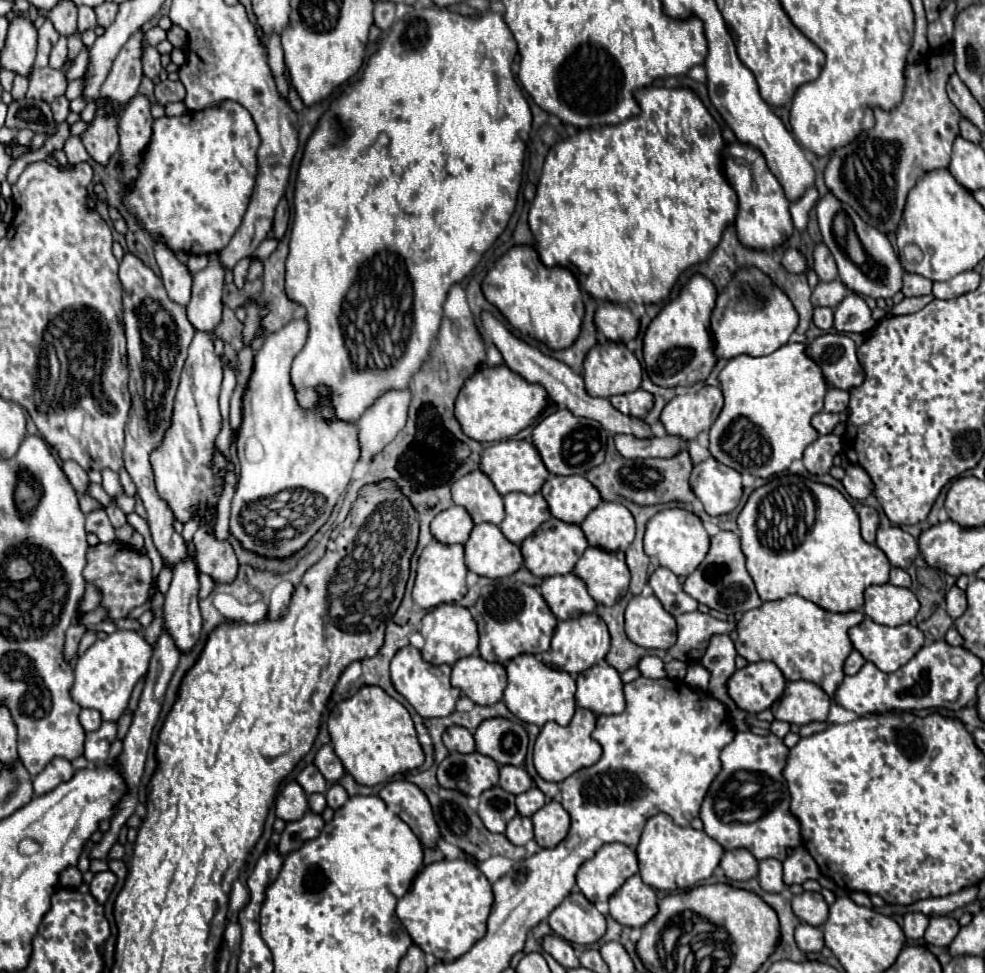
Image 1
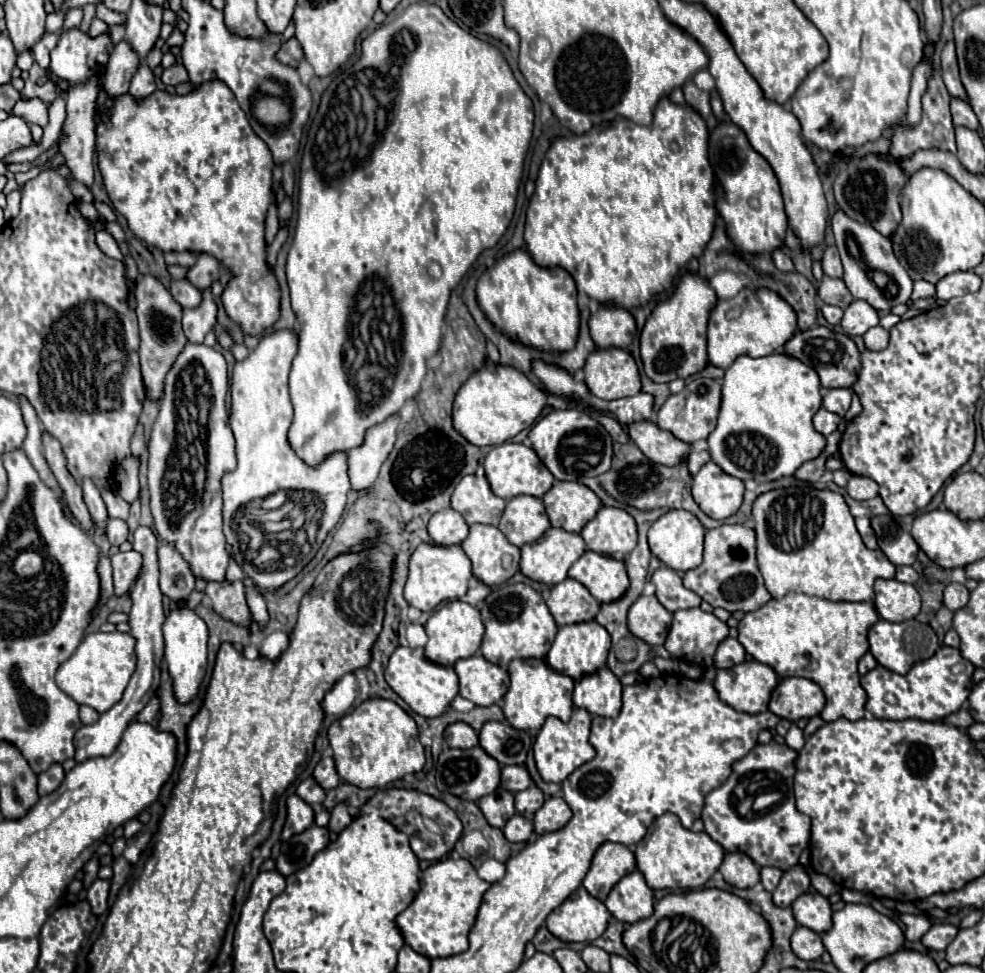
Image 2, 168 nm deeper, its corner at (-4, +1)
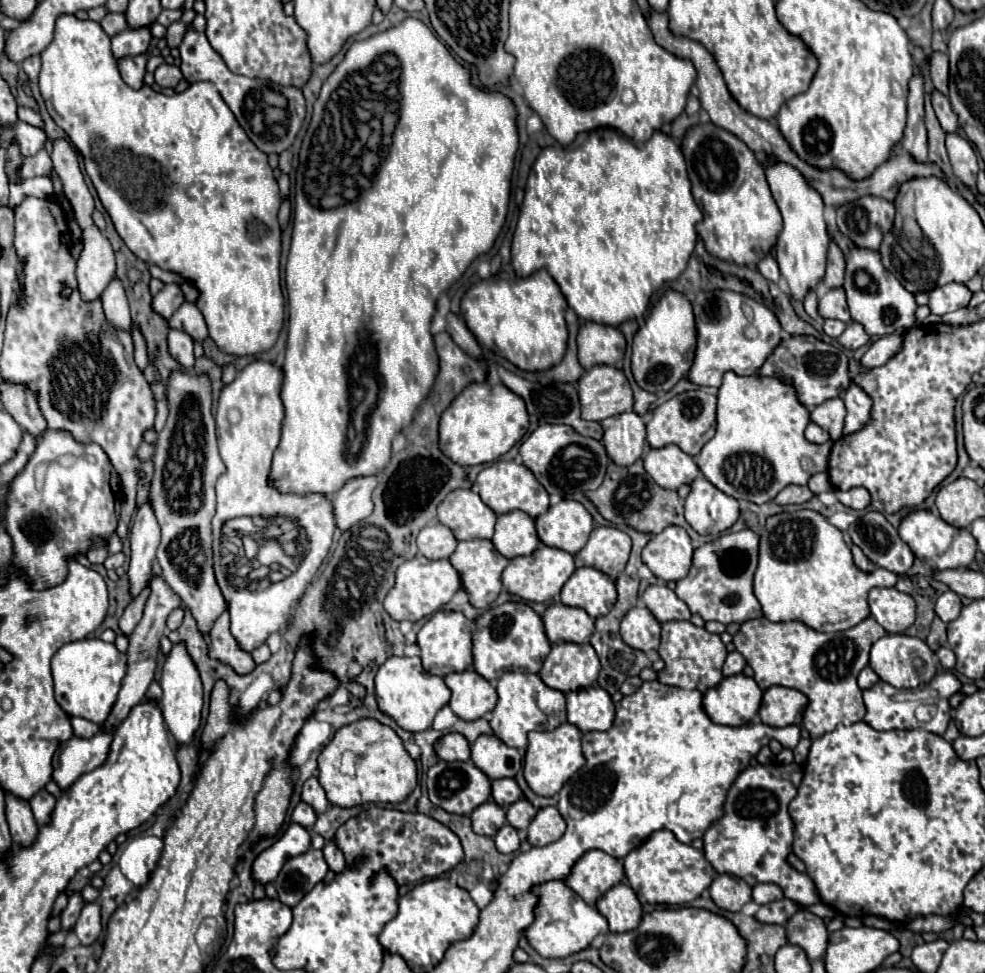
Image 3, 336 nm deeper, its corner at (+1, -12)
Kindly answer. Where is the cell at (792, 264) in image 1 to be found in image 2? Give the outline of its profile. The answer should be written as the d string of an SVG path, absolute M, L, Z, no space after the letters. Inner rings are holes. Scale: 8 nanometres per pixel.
M774 250L772 260L778 266L778 270L782 270L782 272L794 272L794 262L782 250Z

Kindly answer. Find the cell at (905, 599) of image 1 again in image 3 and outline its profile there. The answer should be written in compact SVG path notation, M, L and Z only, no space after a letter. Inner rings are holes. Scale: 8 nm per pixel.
M875 587L869 591L869 607L875 621L887 633L903 633L915 621L915 601L895 587Z

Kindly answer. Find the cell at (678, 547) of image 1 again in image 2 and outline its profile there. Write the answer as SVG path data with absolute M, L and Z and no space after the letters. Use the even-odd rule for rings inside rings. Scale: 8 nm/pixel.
M668 510L662 514L648 530L648 544L652 554L664 562L666 566L674 570L692 570L698 568L702 562L702 550L704 550L704 526L702 522L688 510Z

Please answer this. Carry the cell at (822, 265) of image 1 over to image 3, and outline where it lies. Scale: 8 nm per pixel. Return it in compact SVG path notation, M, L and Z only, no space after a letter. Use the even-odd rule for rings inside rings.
M829 243L829 253L827 253L827 273L823 283L827 287L841 287L843 285L843 277L845 277L845 255L843 251L837 247L837 243Z

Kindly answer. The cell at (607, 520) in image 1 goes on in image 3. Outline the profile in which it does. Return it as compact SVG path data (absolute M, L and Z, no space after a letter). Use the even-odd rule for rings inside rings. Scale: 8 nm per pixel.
M595 527L587 545L575 555L577 567L593 567L615 579L627 565L631 539L615 527Z

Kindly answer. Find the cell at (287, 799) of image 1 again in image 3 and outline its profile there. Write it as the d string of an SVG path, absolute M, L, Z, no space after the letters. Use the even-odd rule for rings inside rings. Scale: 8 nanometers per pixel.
M291 823L289 829L271 847L267 847L263 853L255 857L253 867L251 867L253 883L255 885L273 883L281 867L285 865L285 861L289 857L303 855L305 851L309 851L309 847L311 847L311 839L309 839L307 829L297 823Z

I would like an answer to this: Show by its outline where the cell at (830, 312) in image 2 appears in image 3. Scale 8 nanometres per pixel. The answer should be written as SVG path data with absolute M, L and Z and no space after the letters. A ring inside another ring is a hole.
M827 319L825 321L825 325L823 325L823 329L825 329L825 333L829 335L829 337L839 337L843 331L845 331L845 323L843 321L837 321L837 319Z

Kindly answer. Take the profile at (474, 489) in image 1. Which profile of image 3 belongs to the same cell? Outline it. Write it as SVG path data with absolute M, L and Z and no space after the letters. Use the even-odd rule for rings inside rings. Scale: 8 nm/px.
M455 489L439 503L437 519L445 527L449 527L457 539L491 539L497 515L481 501L481 497L475 491L471 491L471 489Z

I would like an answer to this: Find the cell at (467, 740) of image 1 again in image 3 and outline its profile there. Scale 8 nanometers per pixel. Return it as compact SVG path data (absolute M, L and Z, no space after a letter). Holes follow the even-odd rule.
M445 733L441 739L437 739L435 753L443 761L467 761L469 743L461 733Z

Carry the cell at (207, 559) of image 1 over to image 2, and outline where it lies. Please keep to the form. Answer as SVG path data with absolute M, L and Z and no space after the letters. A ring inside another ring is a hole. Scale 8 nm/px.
M208 582L206 586L206 596L210 598L210 604L222 618L230 618L232 622L250 624L250 610L246 604L246 594L244 594L244 584L242 582Z

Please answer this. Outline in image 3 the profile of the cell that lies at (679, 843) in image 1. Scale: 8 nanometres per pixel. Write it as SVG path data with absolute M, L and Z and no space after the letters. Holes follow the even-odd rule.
M665 829L651 833L639 847L629 851L623 859L623 867L637 899L651 905L685 905L699 897L715 877L715 869L703 851L677 841L677 837Z

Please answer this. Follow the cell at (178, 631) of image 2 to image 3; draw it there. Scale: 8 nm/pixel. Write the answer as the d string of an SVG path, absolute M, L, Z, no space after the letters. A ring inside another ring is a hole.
M173 645L171 653L165 659L163 665L163 675L161 675L161 687L163 687L163 697L161 697L161 709L163 709L163 719L169 727L169 733L177 745L189 745L201 725L201 709L203 709L203 687L201 679L197 675L195 663L185 655L185 647Z

